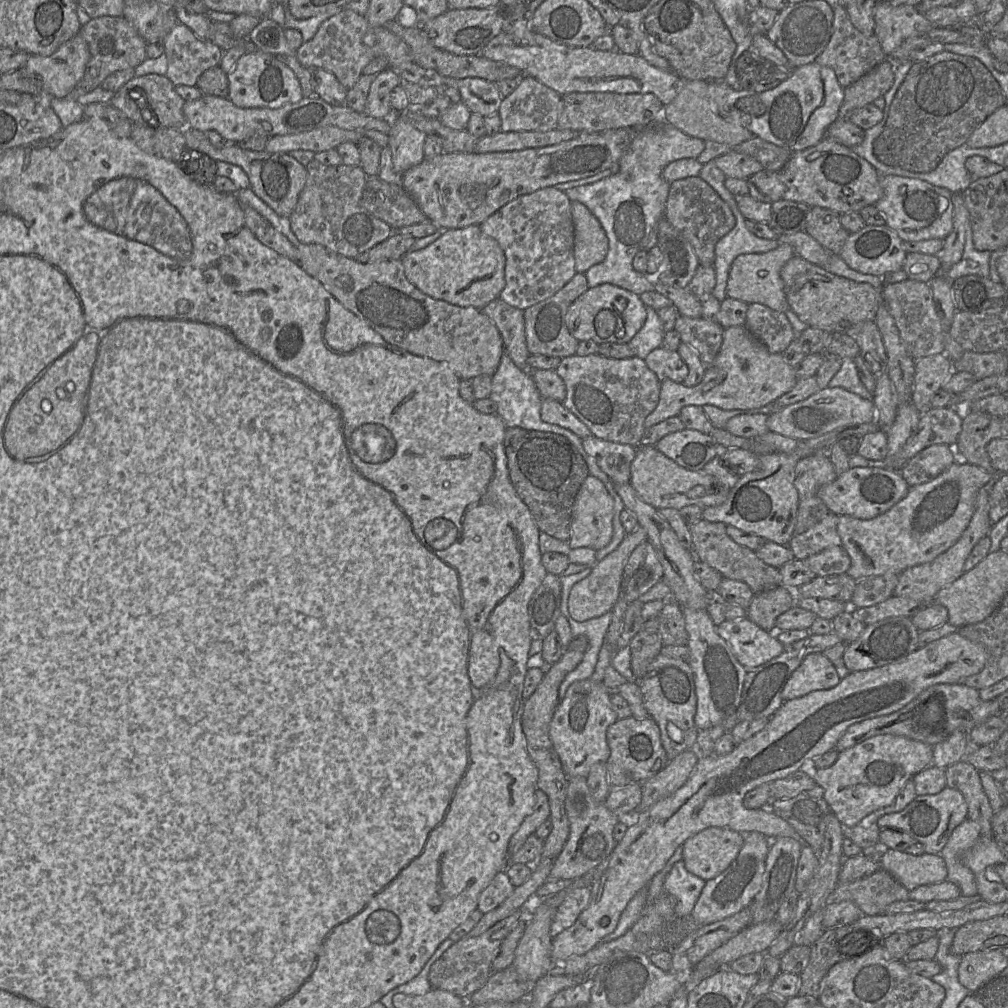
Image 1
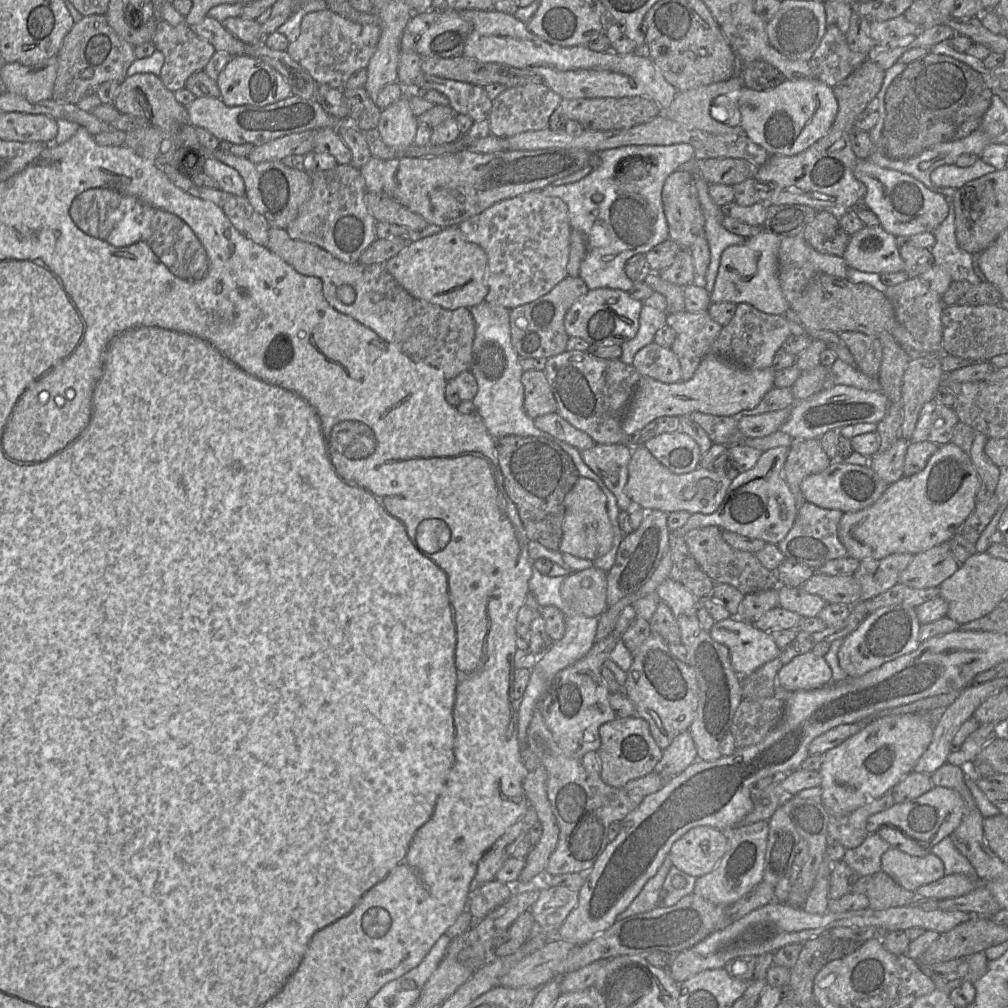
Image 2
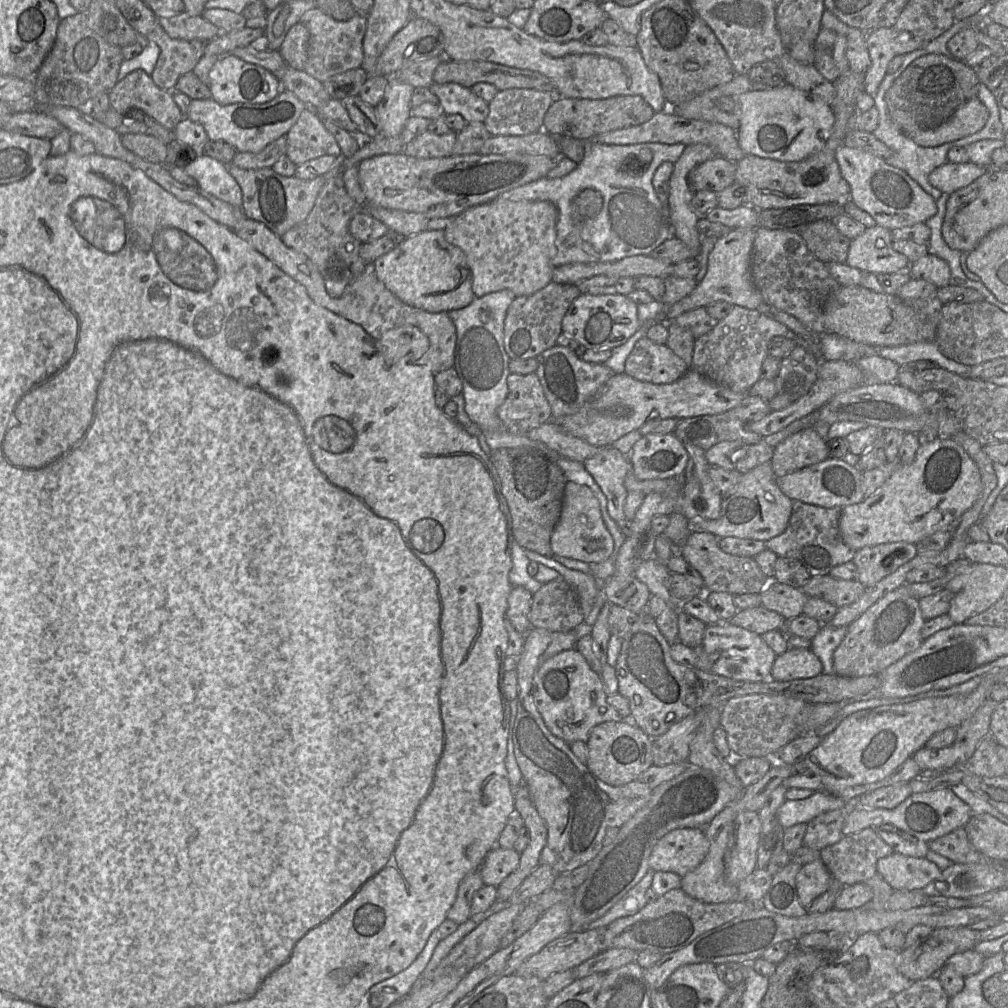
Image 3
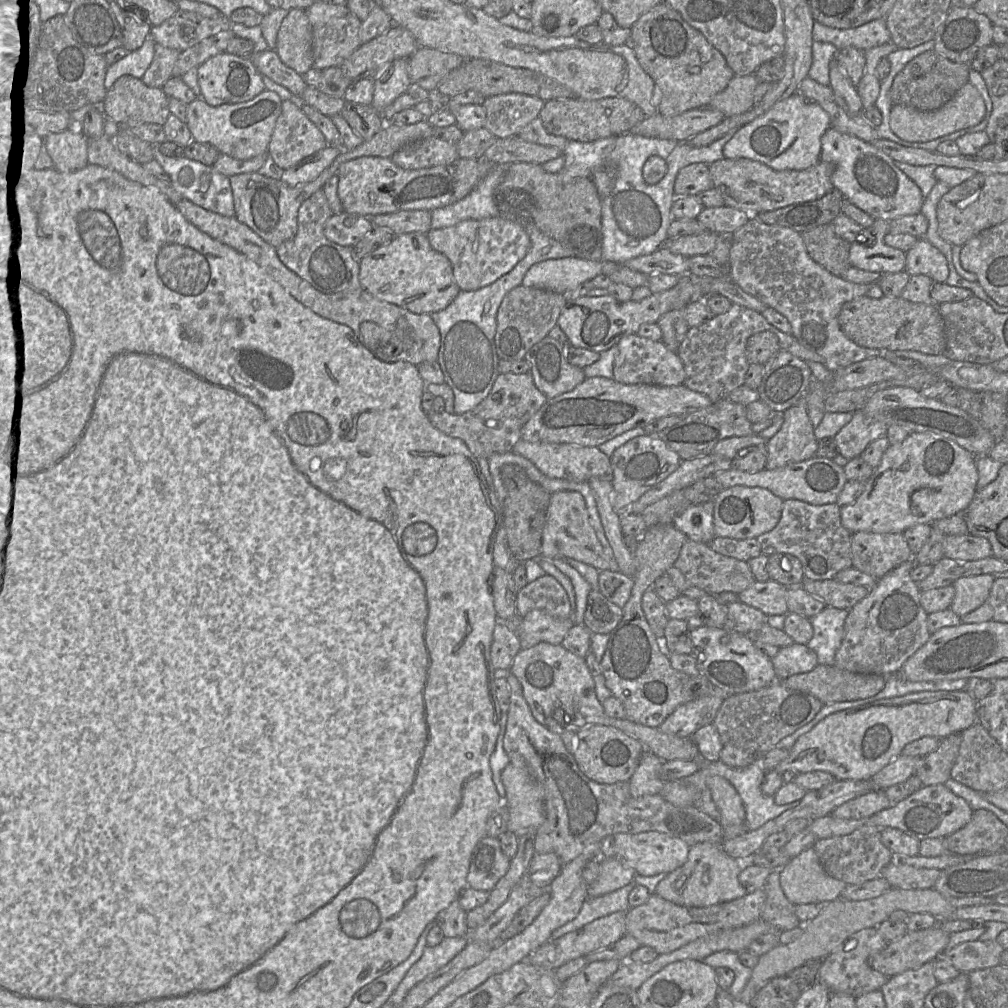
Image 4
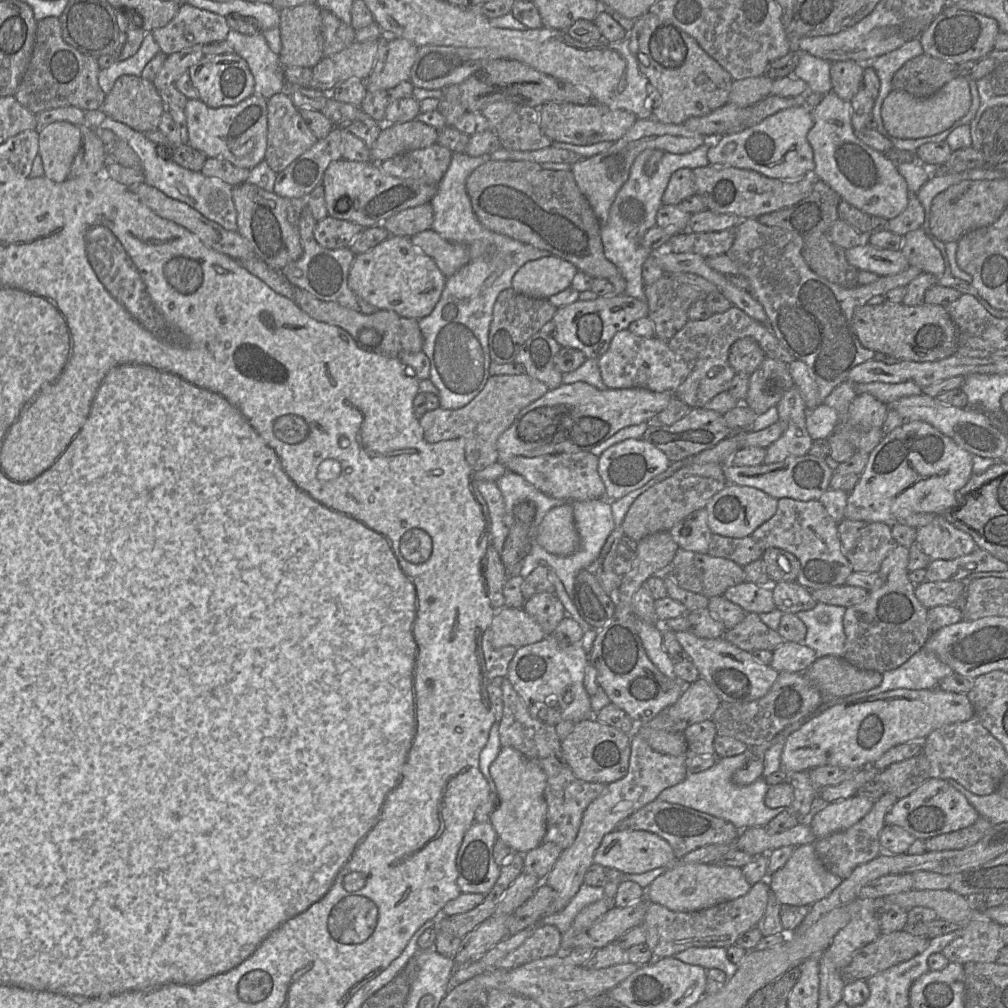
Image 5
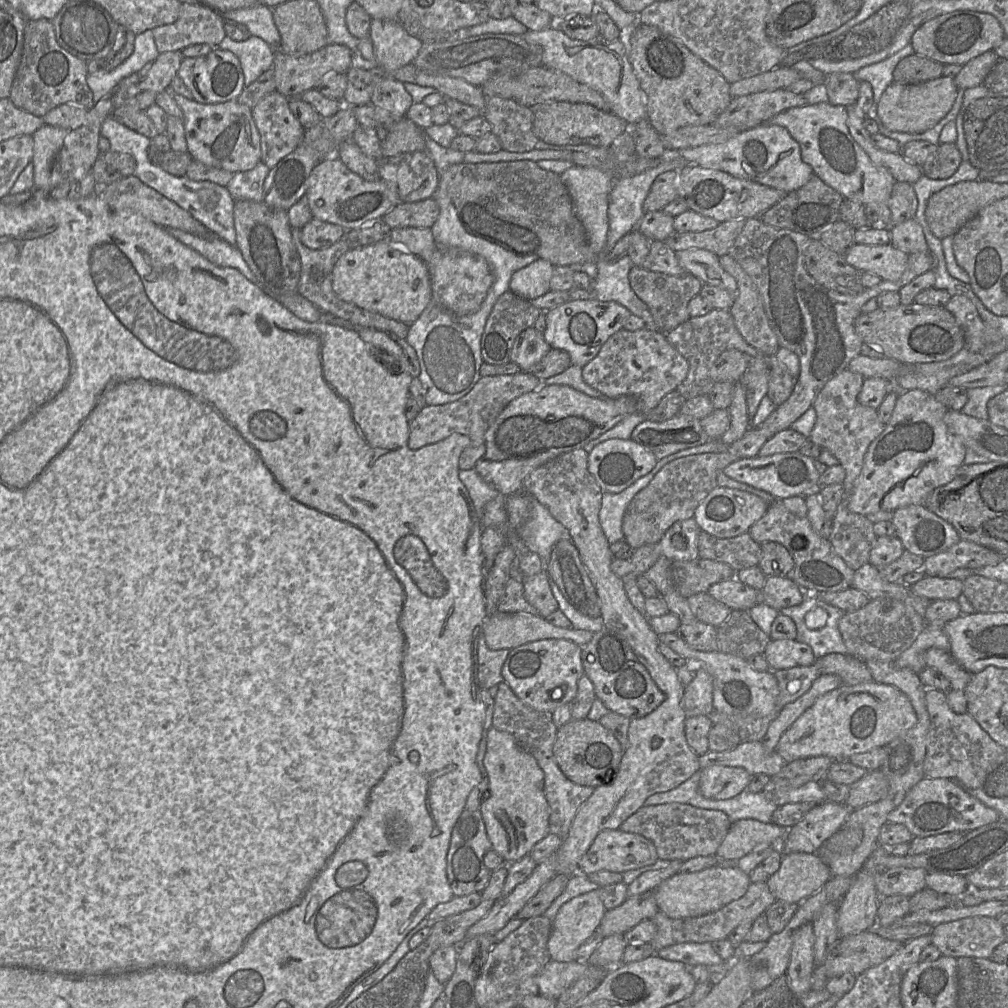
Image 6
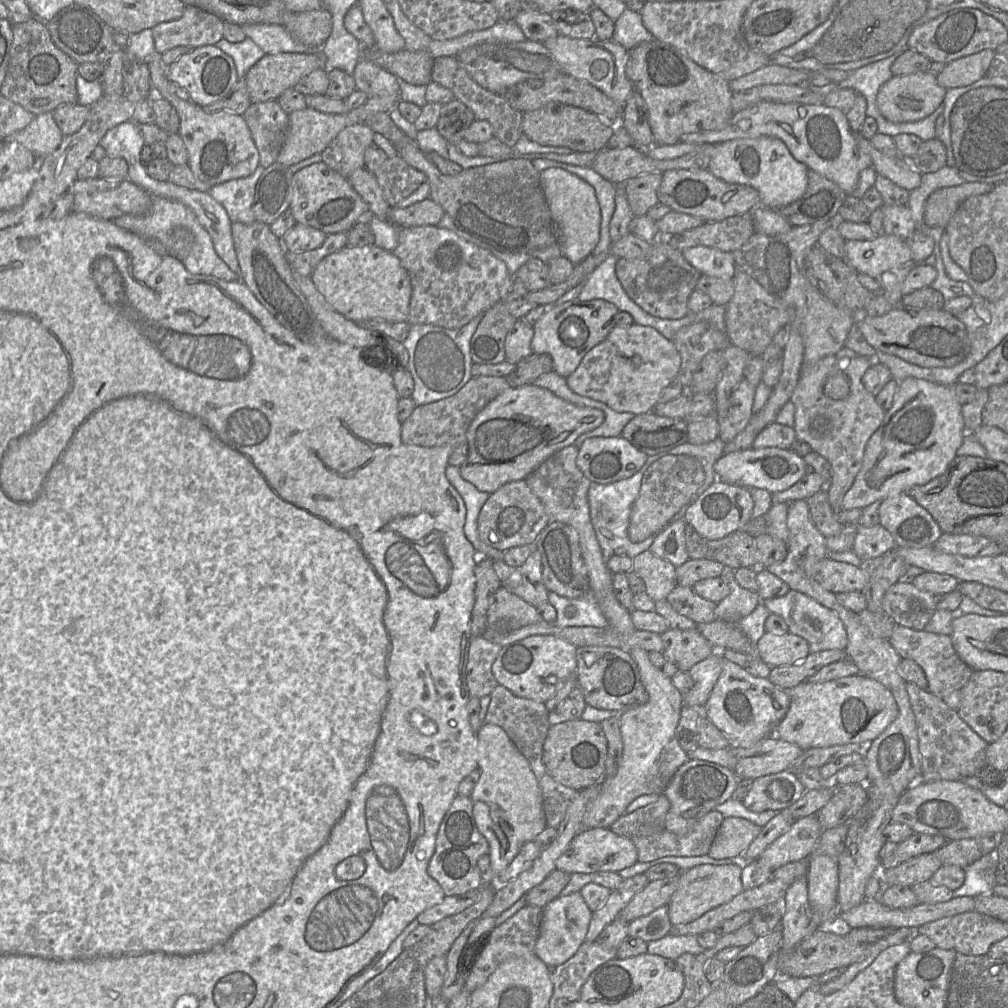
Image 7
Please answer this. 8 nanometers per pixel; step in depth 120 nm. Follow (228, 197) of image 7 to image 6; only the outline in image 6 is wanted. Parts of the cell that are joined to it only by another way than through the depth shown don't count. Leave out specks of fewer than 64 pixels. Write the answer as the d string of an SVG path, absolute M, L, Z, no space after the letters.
M260 161L253 169L235 173L226 188L234 201L263 201L263 186L270 169Z

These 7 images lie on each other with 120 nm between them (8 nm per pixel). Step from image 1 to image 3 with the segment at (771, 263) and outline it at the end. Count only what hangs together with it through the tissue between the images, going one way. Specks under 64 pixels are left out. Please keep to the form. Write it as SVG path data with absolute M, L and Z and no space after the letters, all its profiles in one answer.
M735 228L726 235L717 238L708 257L708 268L703 280L697 283L694 290L678 302L663 308L662 322L675 319L680 314L711 303L725 301L748 309L757 309L764 299L754 286L751 278L751 254L755 239L754 228Z

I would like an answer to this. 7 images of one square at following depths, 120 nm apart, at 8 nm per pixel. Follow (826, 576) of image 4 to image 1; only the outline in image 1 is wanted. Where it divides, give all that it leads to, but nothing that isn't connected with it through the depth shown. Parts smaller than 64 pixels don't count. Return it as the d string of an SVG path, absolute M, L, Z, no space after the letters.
M830 512L821 521L801 534L795 534L788 547L797 560L806 560L829 547L841 546L837 532L838 515Z

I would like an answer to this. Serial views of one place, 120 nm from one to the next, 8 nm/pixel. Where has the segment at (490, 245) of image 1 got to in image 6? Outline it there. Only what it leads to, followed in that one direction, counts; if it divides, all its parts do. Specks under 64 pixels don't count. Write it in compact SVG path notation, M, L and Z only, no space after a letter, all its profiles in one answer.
M387 239L344 253L333 267L332 286L340 299L407 324L417 320L432 298L426 263Z

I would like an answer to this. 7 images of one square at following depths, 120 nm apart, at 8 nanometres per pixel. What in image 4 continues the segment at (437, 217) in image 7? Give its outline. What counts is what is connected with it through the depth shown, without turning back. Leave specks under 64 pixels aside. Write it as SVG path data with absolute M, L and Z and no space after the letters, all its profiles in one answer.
M405 210L370 216L376 227L387 228L395 235L411 232L427 234L431 230L431 211Z

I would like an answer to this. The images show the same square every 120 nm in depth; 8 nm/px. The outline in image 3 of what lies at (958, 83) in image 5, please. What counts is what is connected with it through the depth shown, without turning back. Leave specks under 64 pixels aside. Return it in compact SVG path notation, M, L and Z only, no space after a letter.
M976 97L962 105L939 127L910 133L907 136L919 146L936 147L980 131L987 120L988 110Z

